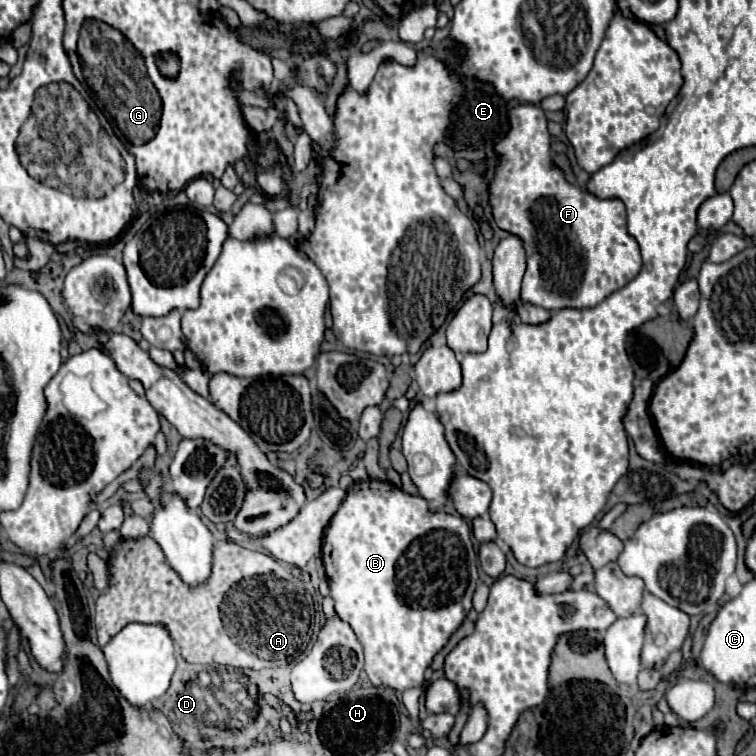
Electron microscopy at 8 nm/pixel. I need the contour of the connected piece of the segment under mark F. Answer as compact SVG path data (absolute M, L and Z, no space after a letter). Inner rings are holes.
M520 104L510 110L510 132L496 144L500 164L490 184L490 202L494 222L520 236L526 242L528 268L522 280L522 300L542 306L546 310L560 310L562 306L596 306L614 290L620 290L642 268L640 250L634 238L626 234L626 210L618 200L600 200L576 186L568 184L558 168L550 162L550 134L542 108L534 104Z

